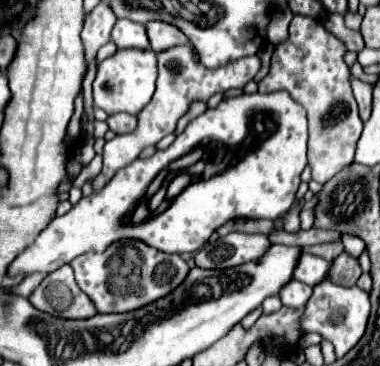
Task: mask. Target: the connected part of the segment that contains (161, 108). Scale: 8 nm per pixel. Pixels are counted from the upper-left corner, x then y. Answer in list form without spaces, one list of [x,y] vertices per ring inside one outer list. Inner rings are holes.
[[[190,44],[160,52],[158,54],[156,92],[154,92],[152,100],[150,100],[150,104],[138,114],[136,132],[116,136],[114,140],[106,142],[106,146],[104,146],[104,166],[102,166],[102,172],[92,180],[92,190],[94,192],[102,190],[110,182],[114,172],[118,172],[126,164],[134,162],[146,146],[154,146],[164,136],[172,134],[176,130],[176,122],[188,112],[192,102],[208,102],[210,96],[218,94],[218,92],[226,92],[230,88],[244,88],[250,80],[254,80],[254,76],[258,74],[260,68],[262,68],[260,58],[258,56],[248,56],[248,58],[236,60],[236,62],[224,66],[224,68],[210,70],[202,62],[194,60],[194,52],[192,52]]]

